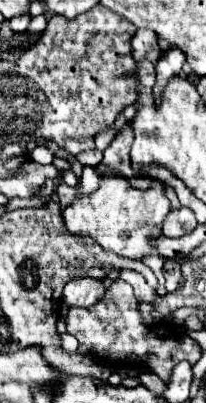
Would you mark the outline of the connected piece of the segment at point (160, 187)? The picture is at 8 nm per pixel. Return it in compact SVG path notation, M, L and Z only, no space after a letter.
M102 178L100 186L92 194L78 196L68 208L64 208L62 216L66 220L68 232L80 238L96 240L104 250L112 250L120 256L140 260L146 254L156 252L150 244L152 238L162 234L162 222L170 212L170 202L164 194L164 184L154 180L148 190L138 190L130 186L126 178Z

